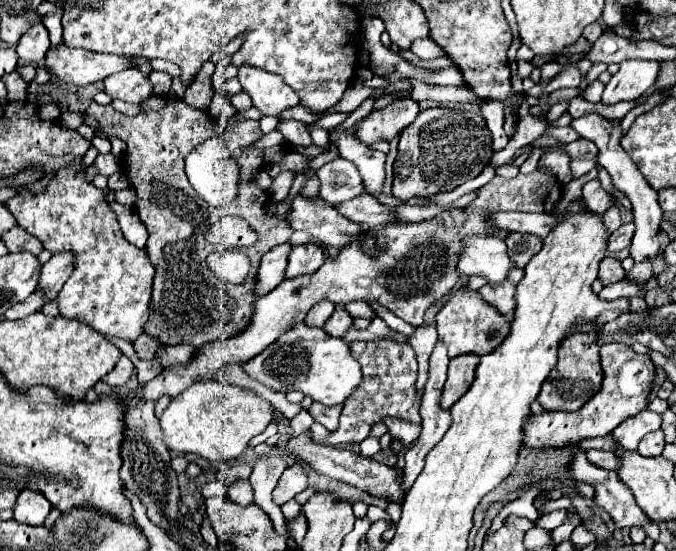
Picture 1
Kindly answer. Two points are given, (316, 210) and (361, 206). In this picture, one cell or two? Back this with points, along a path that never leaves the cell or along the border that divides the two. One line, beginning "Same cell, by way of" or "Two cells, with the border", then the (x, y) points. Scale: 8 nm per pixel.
Two cells, with the border (335, 206), (335, 208), (342, 215), (344, 215), (346, 219), (349, 219), (354, 223), (359, 223), (364, 228)

